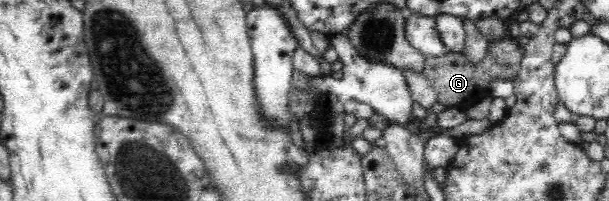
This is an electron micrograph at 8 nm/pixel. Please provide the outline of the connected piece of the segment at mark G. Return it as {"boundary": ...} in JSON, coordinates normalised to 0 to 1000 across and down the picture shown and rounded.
{"boundary":[[[836,184],[831,199],[805,214],[798,294],[783,328],[775,328],[762,274],[737,259],[729,284],[700,289],[695,368],[706,398],[706,423],[718,463],[719,512],[734,532],[768,547],[788,493],[803,483],[798,433],[801,408],[818,383],[846,398],[856,338],[857,264],[857,239],[849,204]]]}

